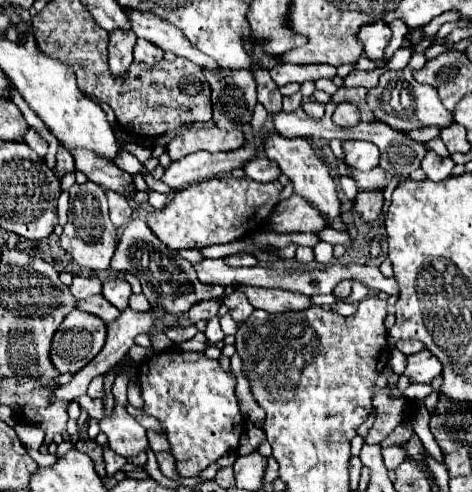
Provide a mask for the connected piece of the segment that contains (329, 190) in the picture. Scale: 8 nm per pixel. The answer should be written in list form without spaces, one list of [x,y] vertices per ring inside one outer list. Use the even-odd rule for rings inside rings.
[[[277,132],[265,134],[263,140],[265,140],[263,146],[265,146],[267,158],[275,160],[275,162],[279,164],[281,172],[283,172],[285,176],[289,176],[289,180],[291,180],[293,186],[295,186],[295,192],[301,194],[301,196],[305,196],[307,200],[311,200],[311,204],[313,204],[315,208],[319,208],[321,212],[325,212],[329,220],[333,220],[335,216],[339,216],[339,212],[341,212],[341,210],[339,210],[339,208],[341,208],[341,202],[339,202],[339,198],[337,198],[335,182],[333,182],[333,178],[329,176],[329,170],[327,170],[327,166],[323,164],[323,160],[315,154],[315,150],[313,150],[313,146],[309,144],[309,140],[307,140],[307,138],[283,138],[283,136],[277,134]]]

